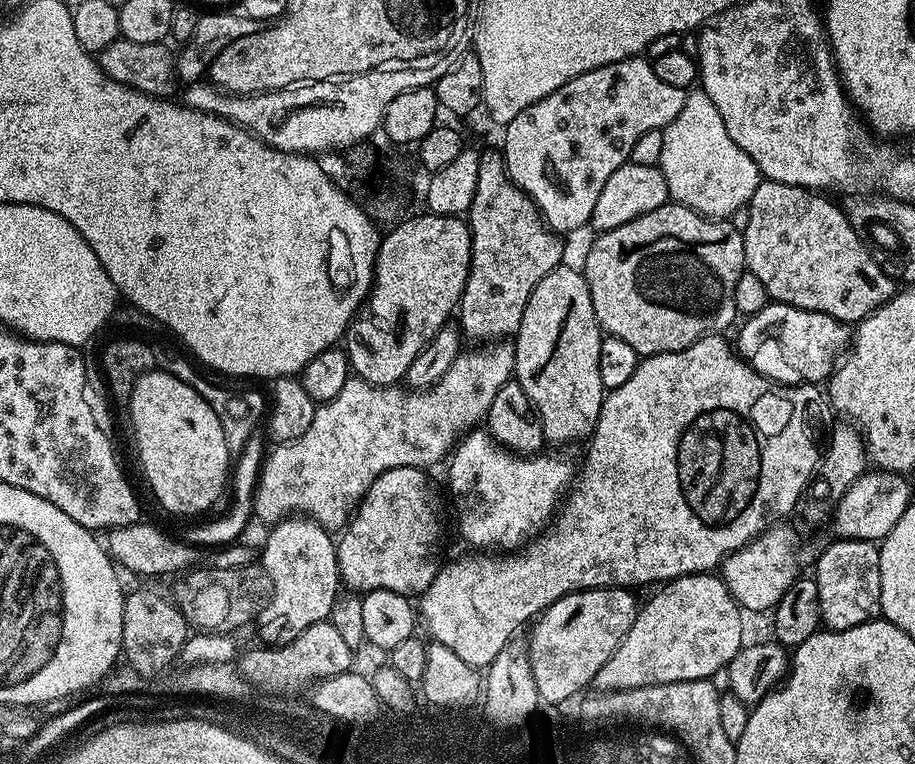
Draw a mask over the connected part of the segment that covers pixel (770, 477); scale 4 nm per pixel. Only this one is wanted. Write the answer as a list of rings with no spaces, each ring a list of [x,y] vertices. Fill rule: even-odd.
[[[720,334],[707,336],[686,346],[686,350],[645,356],[624,385],[611,389],[605,395],[596,428],[586,444],[588,453],[584,456],[584,465],[581,468],[579,465],[578,479],[574,487],[563,497],[551,523],[535,538],[529,539],[522,550],[504,554],[508,556],[472,554],[476,556],[464,556],[453,564],[445,563],[441,567],[434,582],[430,582],[430,586],[419,597],[420,604],[418,600],[418,616],[422,621],[423,631],[425,628],[435,643],[454,650],[454,654],[458,654],[458,658],[462,658],[462,662],[466,662],[470,667],[477,670],[487,669],[488,665],[494,662],[494,658],[498,658],[498,650],[513,643],[515,636],[512,635],[524,623],[527,625],[535,621],[540,613],[546,611],[554,602],[558,602],[558,598],[568,596],[571,592],[585,592],[591,588],[636,590],[639,584],[660,586],[680,576],[711,573],[719,569],[728,556],[747,546],[760,533],[764,533],[777,522],[783,521],[785,519],[783,516],[788,516],[791,512],[793,515],[797,511],[804,489],[813,479],[820,463],[821,453],[816,452],[816,444],[808,433],[808,420],[816,428],[822,427],[827,422],[830,405],[825,393],[815,384],[777,384],[775,380],[767,380],[762,374],[755,372],[744,361],[743,356],[734,351],[733,345],[729,341],[727,344],[724,339],[725,337]],[[808,404],[813,404],[809,412]]]

